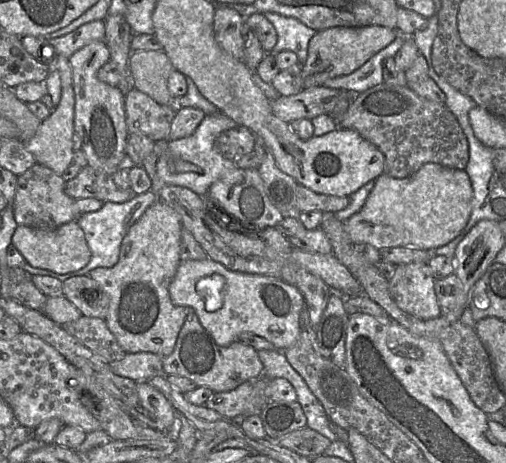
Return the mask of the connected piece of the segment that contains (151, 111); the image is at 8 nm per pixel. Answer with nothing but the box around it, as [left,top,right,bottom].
[125,88,176,141]

